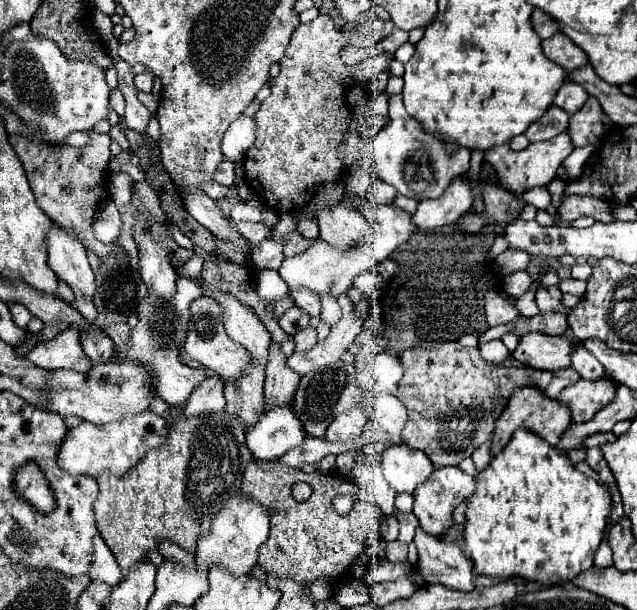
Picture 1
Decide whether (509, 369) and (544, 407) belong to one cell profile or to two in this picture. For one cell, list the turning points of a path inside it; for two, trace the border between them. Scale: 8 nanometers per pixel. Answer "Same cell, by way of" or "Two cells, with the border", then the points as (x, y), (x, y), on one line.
Two cells, with the border (490, 442), (495, 421), (501, 416), (511, 395), (518, 388), (536, 387), (546, 396), (549, 396), (549, 399), (556, 399)

